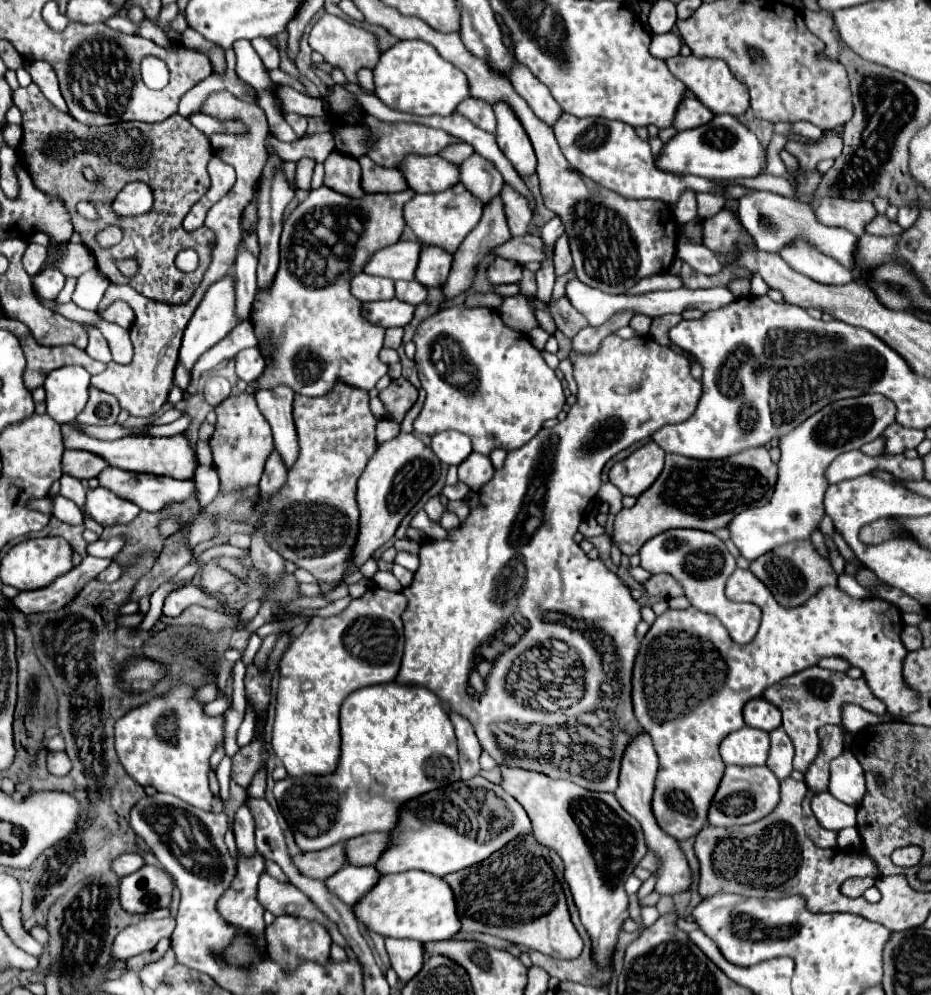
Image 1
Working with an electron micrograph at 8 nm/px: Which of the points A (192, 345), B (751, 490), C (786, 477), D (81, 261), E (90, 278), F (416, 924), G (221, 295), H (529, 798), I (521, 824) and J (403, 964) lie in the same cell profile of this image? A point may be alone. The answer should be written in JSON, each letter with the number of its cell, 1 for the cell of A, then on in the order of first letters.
{"A":1,"B":2,"C":3,"D":4,"E":5,"F":6,"G":1,"H":7,"I":8,"J":9}

